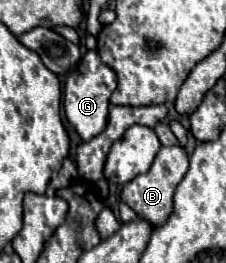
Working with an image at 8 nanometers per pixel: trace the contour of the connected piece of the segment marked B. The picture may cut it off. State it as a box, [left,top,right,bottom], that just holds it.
[120,145,188,227]

